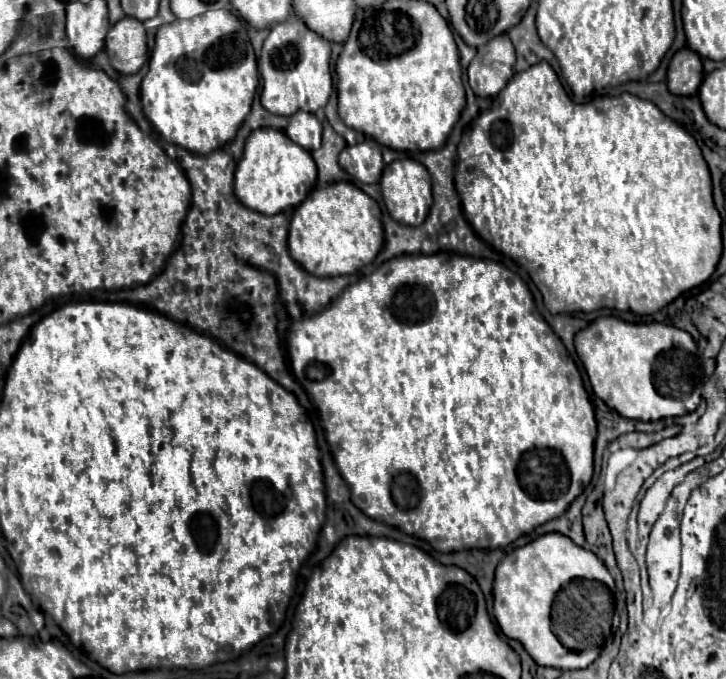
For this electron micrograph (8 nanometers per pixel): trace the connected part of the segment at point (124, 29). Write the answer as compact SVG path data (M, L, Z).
M134 17L120 19L106 35L106 53L118 73L136 73L148 59L144 25Z

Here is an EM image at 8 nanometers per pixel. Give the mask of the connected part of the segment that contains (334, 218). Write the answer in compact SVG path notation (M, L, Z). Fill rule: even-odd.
M352 183L316 187L296 209L290 223L288 247L294 261L316 277L350 275L368 265L384 241L378 203Z

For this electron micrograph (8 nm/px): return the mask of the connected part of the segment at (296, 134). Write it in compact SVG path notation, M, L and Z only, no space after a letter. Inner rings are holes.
M298 111L290 117L290 125L286 129L286 135L298 143L300 147L314 151L320 145L322 139L322 123L316 119L316 115L306 113L306 111Z

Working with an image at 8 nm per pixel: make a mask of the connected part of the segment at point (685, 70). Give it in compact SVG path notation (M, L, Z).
M684 47L674 53L668 65L668 89L674 95L696 95L704 79L704 67L698 53Z

